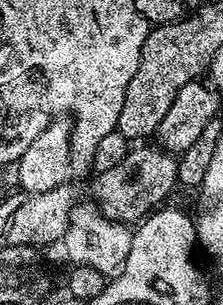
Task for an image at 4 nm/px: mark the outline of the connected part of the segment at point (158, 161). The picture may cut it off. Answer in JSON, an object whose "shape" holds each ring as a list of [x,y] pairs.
{"shape":[[[148,145],[133,146],[122,165],[114,165],[114,169],[106,169],[95,176],[91,198],[100,212],[109,219],[117,219],[118,222],[129,225],[139,224],[167,200],[164,198],[172,190],[177,190],[177,156],[159,145],[144,146]]]}

